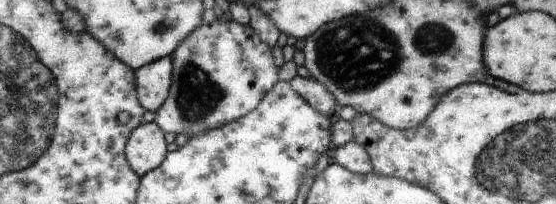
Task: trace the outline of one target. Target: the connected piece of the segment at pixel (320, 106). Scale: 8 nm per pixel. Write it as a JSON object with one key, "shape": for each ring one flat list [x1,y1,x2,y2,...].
{"shape":[[294,76,287,81,290,88,303,98,315,110,321,114,330,115,332,109,336,109,334,98,326,91,326,88,317,82,314,78,303,78,302,76]]}

